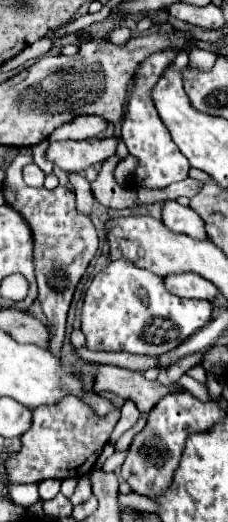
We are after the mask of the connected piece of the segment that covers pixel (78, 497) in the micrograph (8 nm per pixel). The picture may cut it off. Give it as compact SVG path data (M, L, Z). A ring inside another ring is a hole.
M79 478L79 484L77 484L77 488L75 488L73 496L71 496L71 502L77 506L77 504L87 502L91 496L93 496L93 492L91 492L91 484L89 484L85 478Z

